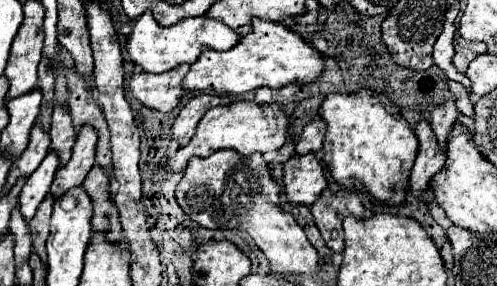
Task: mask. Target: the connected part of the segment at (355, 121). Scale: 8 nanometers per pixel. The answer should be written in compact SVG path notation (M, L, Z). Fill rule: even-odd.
M361 88L355 94L327 94L319 116L327 122L323 152L331 152L331 176L339 184L357 178L377 200L391 200L391 190L395 184L407 182L417 156L417 136L399 108L387 96Z

